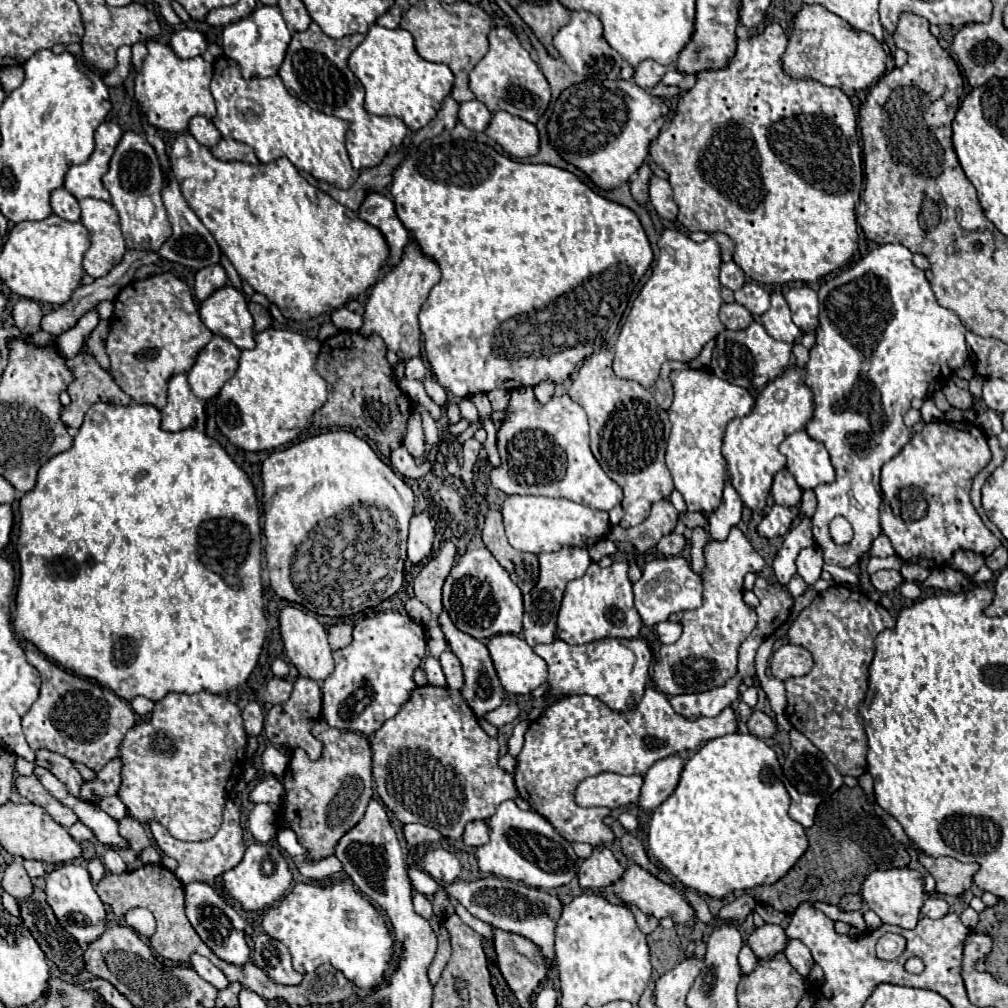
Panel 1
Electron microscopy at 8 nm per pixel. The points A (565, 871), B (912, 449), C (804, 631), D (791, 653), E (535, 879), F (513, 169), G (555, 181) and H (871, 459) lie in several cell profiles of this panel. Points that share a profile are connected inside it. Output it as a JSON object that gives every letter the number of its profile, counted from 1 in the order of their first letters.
{"A":1,"B":2,"C":3,"D":4,"E":1,"F":5,"G":5,"H":6}

